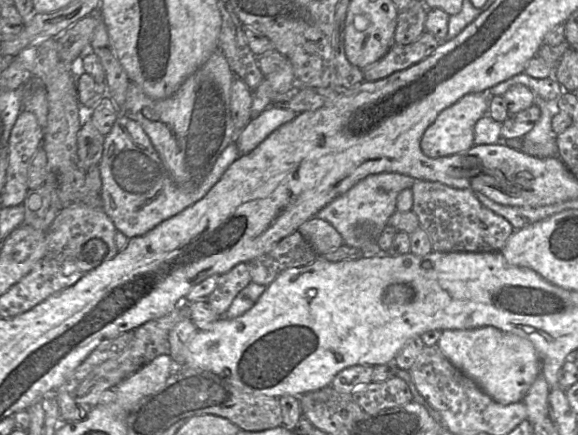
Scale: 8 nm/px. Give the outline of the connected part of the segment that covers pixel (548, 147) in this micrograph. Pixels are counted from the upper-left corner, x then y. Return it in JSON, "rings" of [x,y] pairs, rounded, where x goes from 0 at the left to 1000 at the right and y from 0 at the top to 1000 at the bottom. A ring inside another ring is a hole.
{"rings":[[[924,218],[924,239],[934,248],[936,264],[922,297],[903,313],[900,349],[931,363],[967,363],[965,310],[955,297],[955,274],[969,255],[965,232]]]}

